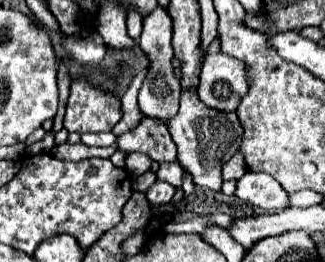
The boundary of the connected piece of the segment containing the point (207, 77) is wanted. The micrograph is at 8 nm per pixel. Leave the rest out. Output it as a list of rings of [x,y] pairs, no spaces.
[[[225,53],[207,55],[201,67],[197,95],[199,99],[219,111],[235,111],[241,97],[249,89],[245,81],[245,65]]]

